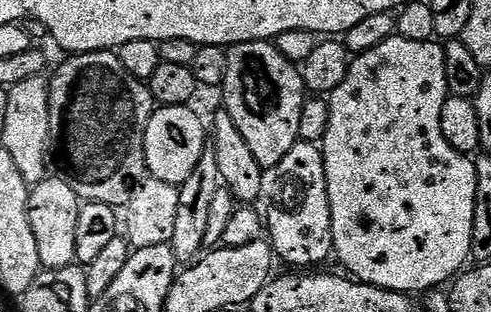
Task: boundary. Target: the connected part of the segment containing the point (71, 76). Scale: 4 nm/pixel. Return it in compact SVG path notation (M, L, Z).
M105 51L103 53L78 53L67 58L68 62L57 71L51 74L50 88L52 91L52 116L58 119L58 133L64 136L64 157L68 160L67 176L70 178L72 186L76 188L76 194L85 202L97 201L103 205L113 207L127 206L132 200L133 193L141 185L141 182L149 176L148 166L144 164L144 132L148 126L148 120L154 112L154 98L151 88L145 82L137 79L134 75L130 75L130 71L126 71L126 67L122 67L119 56L115 52Z

